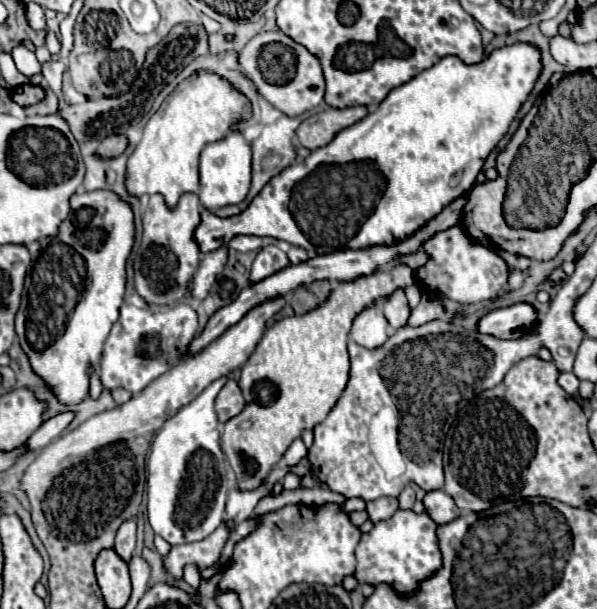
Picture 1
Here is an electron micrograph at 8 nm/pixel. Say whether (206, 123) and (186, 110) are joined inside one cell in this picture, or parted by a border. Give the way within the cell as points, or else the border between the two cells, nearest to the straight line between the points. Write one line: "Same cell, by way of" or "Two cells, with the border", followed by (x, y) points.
Same cell, by way of (196, 119)

